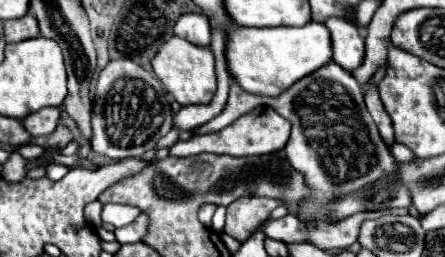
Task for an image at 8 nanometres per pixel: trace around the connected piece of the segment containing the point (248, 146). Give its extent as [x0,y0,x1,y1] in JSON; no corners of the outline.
[170,107,290,157]

